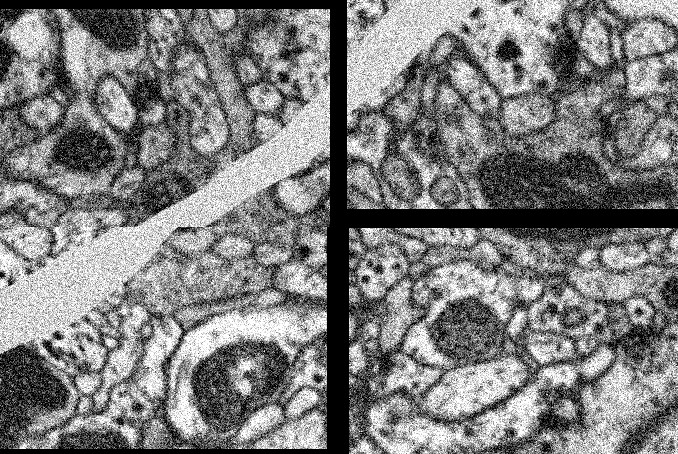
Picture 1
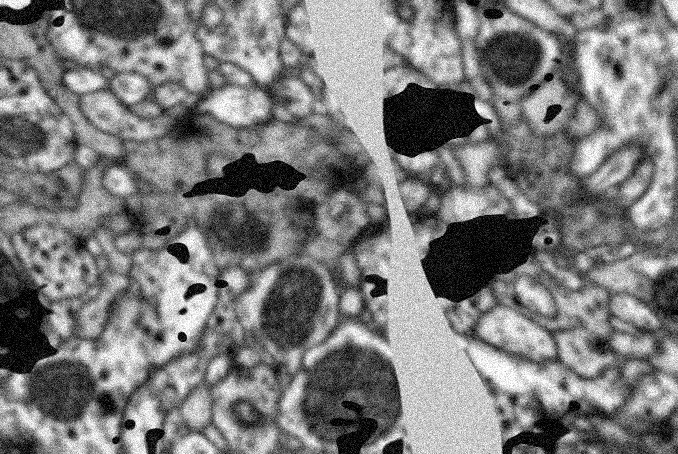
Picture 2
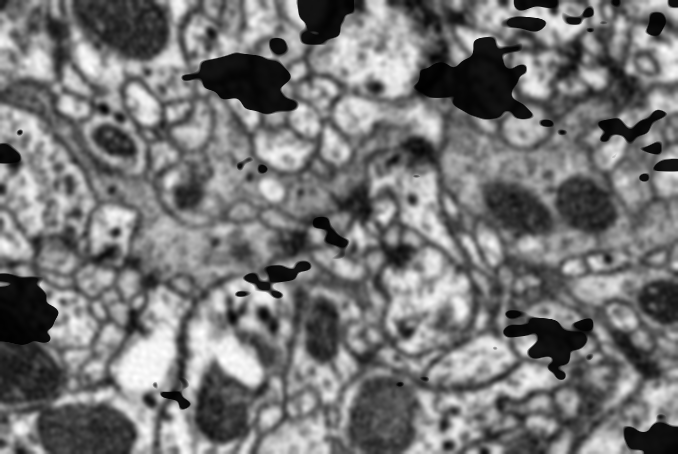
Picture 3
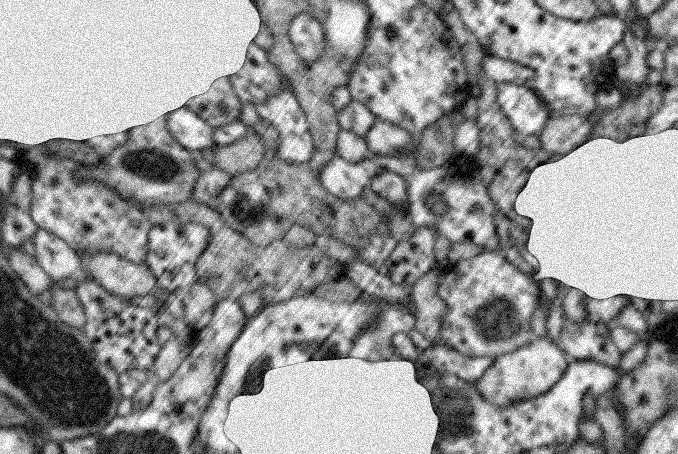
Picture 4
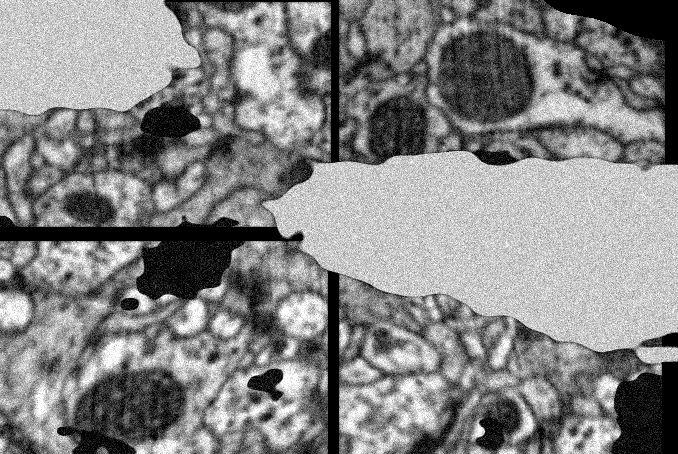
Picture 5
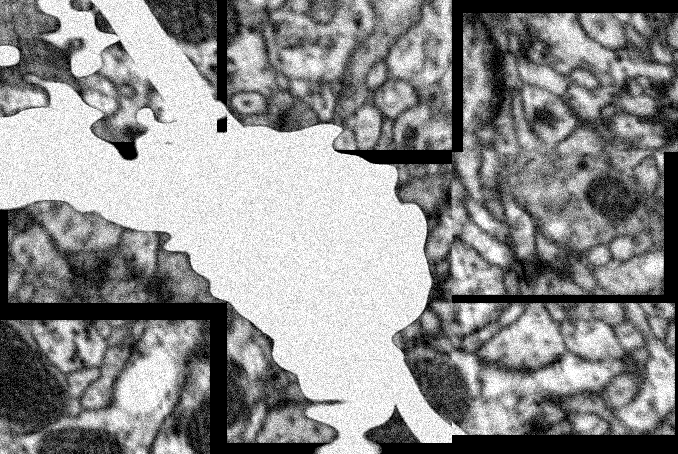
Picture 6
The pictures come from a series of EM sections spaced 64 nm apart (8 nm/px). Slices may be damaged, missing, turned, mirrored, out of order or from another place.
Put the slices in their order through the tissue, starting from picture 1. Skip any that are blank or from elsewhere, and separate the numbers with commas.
1, 4, 3, 6, 5, 2

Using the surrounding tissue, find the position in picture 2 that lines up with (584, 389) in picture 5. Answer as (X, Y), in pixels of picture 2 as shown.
(592, 152)

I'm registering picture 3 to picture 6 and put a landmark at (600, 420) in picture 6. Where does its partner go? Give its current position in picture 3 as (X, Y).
(557, 421)

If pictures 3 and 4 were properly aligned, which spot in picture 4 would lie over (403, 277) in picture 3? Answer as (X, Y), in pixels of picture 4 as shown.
(452, 286)

